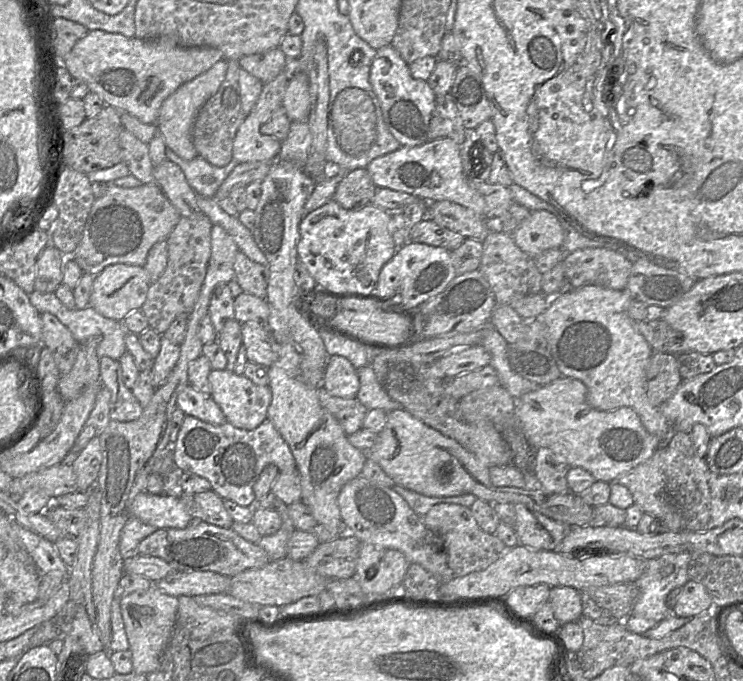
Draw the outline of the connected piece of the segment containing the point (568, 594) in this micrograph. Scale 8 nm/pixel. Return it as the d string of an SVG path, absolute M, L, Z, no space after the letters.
M551 587L548 601L561 625L582 617L582 593L573 587Z

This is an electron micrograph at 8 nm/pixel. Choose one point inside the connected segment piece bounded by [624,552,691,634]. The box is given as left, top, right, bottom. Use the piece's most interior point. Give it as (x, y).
(661, 575)

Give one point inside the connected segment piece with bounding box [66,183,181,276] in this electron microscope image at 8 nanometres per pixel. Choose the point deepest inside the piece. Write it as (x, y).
(122, 226)

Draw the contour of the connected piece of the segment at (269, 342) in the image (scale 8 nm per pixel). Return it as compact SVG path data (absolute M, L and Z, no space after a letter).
M241 323L242 345L246 348L247 360L270 367L279 357L280 345L268 327L255 323Z

